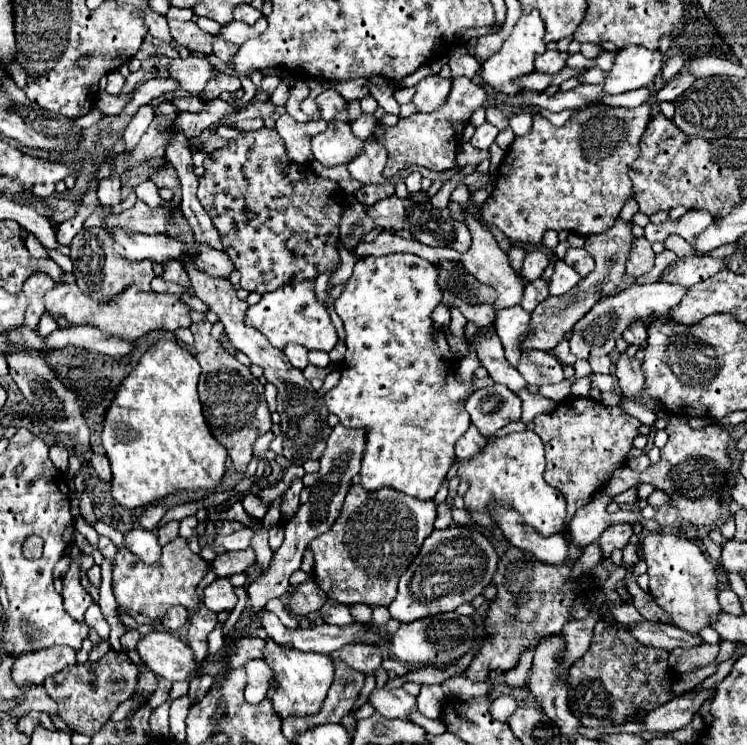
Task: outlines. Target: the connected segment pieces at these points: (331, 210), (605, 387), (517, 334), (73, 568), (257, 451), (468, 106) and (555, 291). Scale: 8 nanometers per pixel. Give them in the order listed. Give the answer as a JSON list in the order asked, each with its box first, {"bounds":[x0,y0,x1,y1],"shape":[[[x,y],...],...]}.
[{"bounds":[198,127,344,295],"shape":[[[262,127],[258,131],[240,131],[240,137],[238,139],[228,139],[226,147],[222,149],[216,149],[214,153],[206,155],[204,159],[204,177],[200,177],[200,185],[198,185],[198,199],[202,203],[202,207],[206,209],[206,213],[210,215],[214,227],[218,229],[220,233],[220,239],[222,239],[222,245],[224,245],[224,251],[228,253],[230,261],[234,263],[234,267],[242,273],[242,279],[240,279],[240,287],[248,289],[248,291],[256,291],[260,295],[268,293],[268,291],[276,291],[278,287],[282,285],[288,285],[288,283],[300,283],[300,281],[312,281],[316,279],[318,275],[322,273],[330,273],[336,263],[340,261],[340,255],[338,255],[338,221],[342,217],[342,211],[344,211],[344,195],[338,193],[340,187],[338,183],[330,181],[330,179],[322,179],[322,177],[316,177],[316,175],[294,175],[294,169],[292,169],[294,161],[288,157],[286,153],[286,147],[284,147],[284,141],[282,137],[276,133],[276,129],[268,129],[268,127]]]},{"bounds":[590,375,614,391],"shape":[[[590,375],[590,387],[598,389],[598,391],[614,391],[614,381],[612,375]]]},{"bounds":[494,307,530,367],"shape":[[[506,307],[496,313],[494,329],[504,345],[508,363],[512,363],[512,367],[516,367],[520,361],[518,341],[524,339],[524,333],[528,331],[528,321],[530,321],[530,313],[524,311],[522,307]]]},{"bounds":[62,559,92,621],"shape":[[[72,559],[70,569],[66,571],[66,575],[62,577],[62,599],[64,599],[64,607],[68,611],[68,615],[76,621],[84,621],[84,613],[86,609],[92,605],[92,597],[84,591],[82,583],[80,583],[80,561]]]},{"bounds":[252,424,280,459],"shape":[[[273,424],[267,433],[262,435],[262,437],[258,437],[258,439],[254,441],[254,445],[252,445],[252,453],[254,453],[254,457],[256,457],[256,459],[264,459],[264,457],[266,457],[266,451],[268,451],[270,441],[280,433],[280,426],[278,424]]]},{"bounds":[384,77,486,179],"shape":[[[456,77],[452,81],[452,91],[448,97],[448,103],[440,107],[440,111],[434,113],[414,113],[406,119],[400,119],[398,125],[386,127],[384,133],[384,143],[388,149],[388,163],[384,169],[384,177],[392,179],[398,171],[410,167],[410,165],[420,165],[430,171],[442,171],[456,167],[456,133],[452,129],[454,123],[468,121],[472,113],[482,107],[486,101],[486,91],[478,85],[474,85],[468,77]]]},{"bounds":[548,261,580,295],"shape":[[[556,261],[554,263],[554,275],[550,277],[550,285],[548,285],[550,295],[564,295],[578,281],[580,281],[580,277],[576,275],[576,271],[572,271],[572,267],[568,267],[564,261]]]}]

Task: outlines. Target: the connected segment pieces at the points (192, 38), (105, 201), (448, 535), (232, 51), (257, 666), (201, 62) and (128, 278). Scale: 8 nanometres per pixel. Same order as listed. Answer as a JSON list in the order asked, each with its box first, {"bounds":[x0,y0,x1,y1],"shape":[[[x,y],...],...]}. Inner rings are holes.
[{"bounds":[170,21,212,53],"shape":[[[170,21],[170,33],[178,45],[190,51],[212,53],[212,35],[202,31],[194,21],[188,21],[188,23]]]},{"bounds":[98,173,120,205],"shape":[[[112,173],[106,179],[100,179],[98,199],[102,205],[118,205],[120,203],[120,175]]]},{"bounds":[388,525,496,623],"shape":[[[450,525],[442,531],[432,531],[408,571],[400,577],[398,595],[388,607],[392,619],[410,623],[422,617],[454,611],[462,603],[470,603],[490,583],[496,573],[496,563],[496,549],[480,529]]]},{"bounds":[214,39,238,63],"shape":[[[214,39],[214,55],[222,61],[222,63],[228,63],[232,57],[230,55],[236,55],[238,53],[238,45],[230,43],[230,41],[224,41],[224,39]]]},{"bounds":[244,659,274,703],"shape":[[[254,659],[246,663],[246,675],[248,675],[248,685],[244,691],[246,701],[260,703],[274,683],[274,671],[266,665],[264,659]]]},{"bounds":[168,57,216,97],"shape":[[[188,57],[188,59],[174,59],[168,67],[168,75],[180,81],[180,87],[198,97],[206,83],[216,75],[216,69],[208,59],[198,59],[198,57]]]},{"bounds":[70,227,156,303],"shape":[[[102,227],[84,229],[70,243],[70,259],[74,263],[74,277],[80,291],[94,301],[110,303],[126,287],[138,285],[142,291],[150,291],[150,281],[156,277],[152,263],[148,261],[128,261],[114,251],[114,239]]]}]

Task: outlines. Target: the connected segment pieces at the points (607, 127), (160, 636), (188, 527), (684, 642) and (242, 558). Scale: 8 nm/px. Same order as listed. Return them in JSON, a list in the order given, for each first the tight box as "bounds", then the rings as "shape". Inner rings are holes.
[{"bounds":[482,103,652,245],"shape":[[[642,103],[634,109],[590,105],[588,109],[576,113],[564,127],[554,127],[542,115],[534,115],[534,125],[530,133],[516,137],[506,151],[492,197],[482,209],[482,219],[498,227],[510,241],[524,245],[540,245],[548,229],[570,231],[578,235],[594,235],[606,231],[618,217],[626,199],[634,197],[632,183],[628,179],[628,165],[640,155],[638,143],[652,117],[650,105]]]},{"bounds":[138,631,198,681],"shape":[[[154,631],[138,643],[140,659],[168,681],[188,681],[198,669],[192,649],[168,631]]]},{"bounds":[180,517,198,539],"shape":[[[186,517],[186,519],[182,519],[182,521],[180,521],[180,537],[190,539],[192,535],[196,535],[196,527],[198,527],[196,517]]]},{"bounds":[630,621,702,651],"shape":[[[644,621],[640,625],[632,625],[630,631],[632,631],[632,635],[636,635],[636,639],[642,645],[662,647],[666,651],[672,651],[676,647],[694,647],[694,645],[702,643],[700,635],[690,635],[686,631],[680,631],[678,627],[668,625],[668,623]]]},{"bounds":[212,547,254,577],"shape":[[[248,547],[244,551],[228,551],[224,555],[218,555],[212,563],[212,569],[216,577],[230,577],[234,573],[244,573],[248,567],[254,565],[254,549]]]}]

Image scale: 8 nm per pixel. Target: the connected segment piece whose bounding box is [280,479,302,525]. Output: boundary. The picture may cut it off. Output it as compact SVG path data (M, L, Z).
M294 479L292 481L292 487L288 489L288 493L284 495L282 499L282 505L280 505L280 513L282 513L282 519L280 519L280 525L288 523L296 511L298 511L298 505L300 505L300 491L302 491L302 479Z

